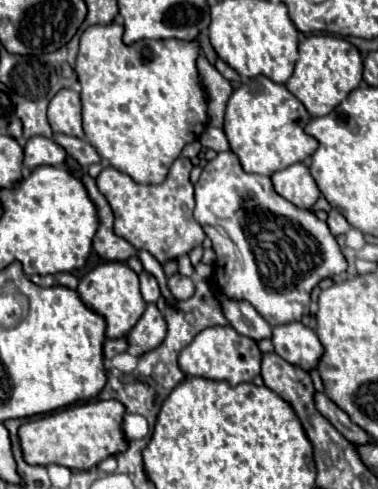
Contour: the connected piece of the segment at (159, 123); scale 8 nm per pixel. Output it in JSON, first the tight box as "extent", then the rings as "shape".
{"extent":[76,24,208,184],"shape":[[[120,24],[92,26],[80,38],[76,74],[82,86],[82,124],[88,142],[102,160],[116,170],[128,174],[138,184],[160,184],[168,176],[168,168],[180,156],[188,142],[200,138],[208,124],[206,100],[202,94],[200,74],[196,70],[198,44],[184,40],[140,40],[132,46],[122,42],[124,28]]]}

